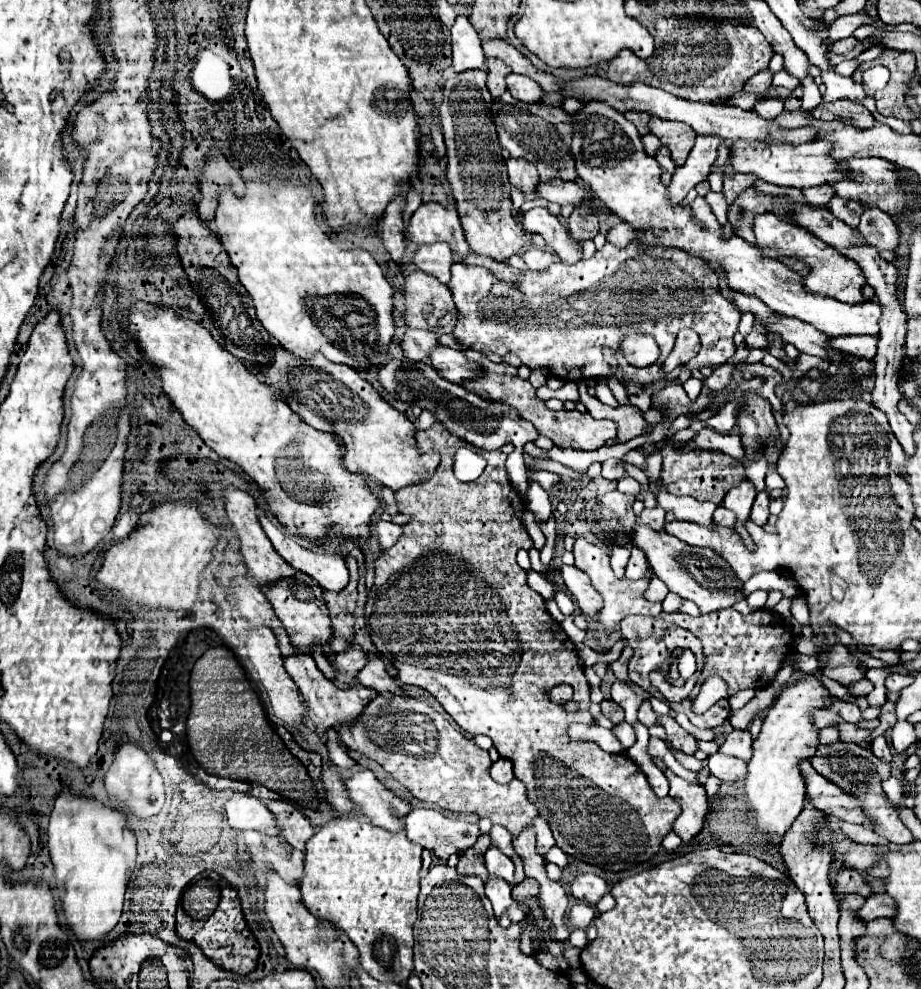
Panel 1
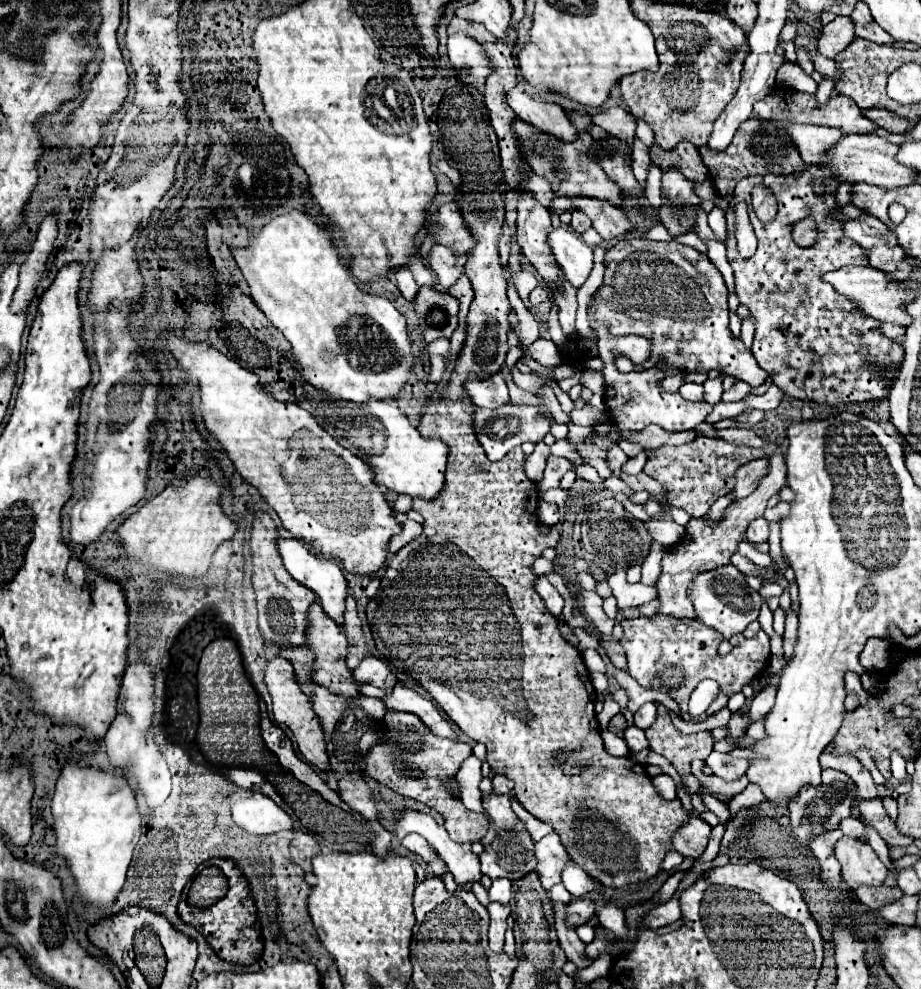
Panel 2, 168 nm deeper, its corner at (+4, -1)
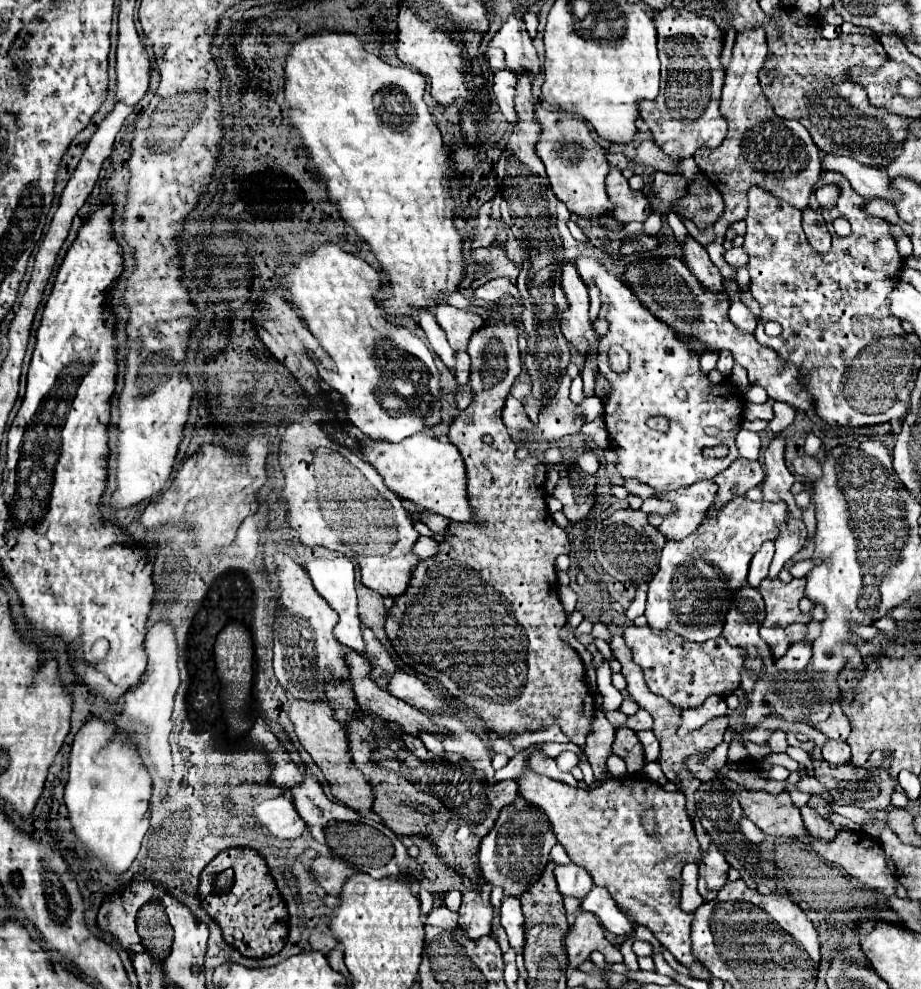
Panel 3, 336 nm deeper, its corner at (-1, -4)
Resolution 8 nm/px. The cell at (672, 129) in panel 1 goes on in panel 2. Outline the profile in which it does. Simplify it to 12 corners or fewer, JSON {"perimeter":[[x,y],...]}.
{"perimeter":[[678,142],[672,150],[652,144],[650,158],[672,166],[694,184],[708,178],[698,148]]}

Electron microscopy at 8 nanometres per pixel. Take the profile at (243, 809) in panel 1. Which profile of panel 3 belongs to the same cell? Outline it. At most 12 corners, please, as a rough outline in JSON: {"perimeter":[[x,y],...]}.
{"perimeter":[[283,793],[255,807],[255,817],[279,839],[307,829]]}

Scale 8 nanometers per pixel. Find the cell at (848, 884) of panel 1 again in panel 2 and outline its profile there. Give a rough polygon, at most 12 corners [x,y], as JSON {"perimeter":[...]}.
{"perimeter":[[860,886],[852,892],[872,910],[902,896],[900,888]]}

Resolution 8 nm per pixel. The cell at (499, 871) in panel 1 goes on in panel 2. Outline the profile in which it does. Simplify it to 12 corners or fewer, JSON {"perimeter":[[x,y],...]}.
{"perimeter":[[508,878],[492,880],[488,890],[490,900],[510,902]]}

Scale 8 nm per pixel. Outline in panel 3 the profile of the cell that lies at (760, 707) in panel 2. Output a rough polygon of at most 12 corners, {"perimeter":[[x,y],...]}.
{"perimeter":[[813,641],[793,643],[777,667],[791,673],[803,671],[811,659]]}

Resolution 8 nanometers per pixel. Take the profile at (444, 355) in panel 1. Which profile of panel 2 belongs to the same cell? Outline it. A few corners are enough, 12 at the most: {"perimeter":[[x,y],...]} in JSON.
{"perimeter":[[502,374],[466,378],[472,404],[494,408],[508,402]]}

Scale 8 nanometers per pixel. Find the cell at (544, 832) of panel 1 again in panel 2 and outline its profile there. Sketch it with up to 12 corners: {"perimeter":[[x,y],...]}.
{"perimeter":[[556,832],[534,842],[536,874],[548,890],[570,858]]}

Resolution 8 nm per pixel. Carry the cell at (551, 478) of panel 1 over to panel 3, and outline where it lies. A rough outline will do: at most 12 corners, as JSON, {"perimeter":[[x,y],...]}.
{"perimeter":[[593,451],[579,455],[577,463],[589,475],[597,473],[599,459]]}

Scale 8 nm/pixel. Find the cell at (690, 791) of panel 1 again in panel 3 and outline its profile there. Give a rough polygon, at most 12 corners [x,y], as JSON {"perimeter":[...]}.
{"perimeter":[[711,845],[699,865],[699,895],[713,901],[727,883],[729,865]]}

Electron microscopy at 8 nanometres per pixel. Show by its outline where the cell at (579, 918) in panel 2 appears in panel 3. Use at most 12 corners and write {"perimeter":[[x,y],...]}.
{"perimeter":[[579,911],[565,941],[569,967],[577,969],[593,951],[607,963],[623,955],[605,939],[593,913]]}

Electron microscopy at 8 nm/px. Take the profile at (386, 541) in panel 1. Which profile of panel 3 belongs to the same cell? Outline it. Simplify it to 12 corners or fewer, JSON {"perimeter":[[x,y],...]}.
{"perimeter":[[419,537],[415,555],[419,559],[437,555],[437,541]]}

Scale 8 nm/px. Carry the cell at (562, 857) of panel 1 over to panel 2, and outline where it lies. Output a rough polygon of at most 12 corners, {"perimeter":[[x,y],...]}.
{"perimeter":[[572,860],[562,884],[574,898],[594,890],[596,882]]}

